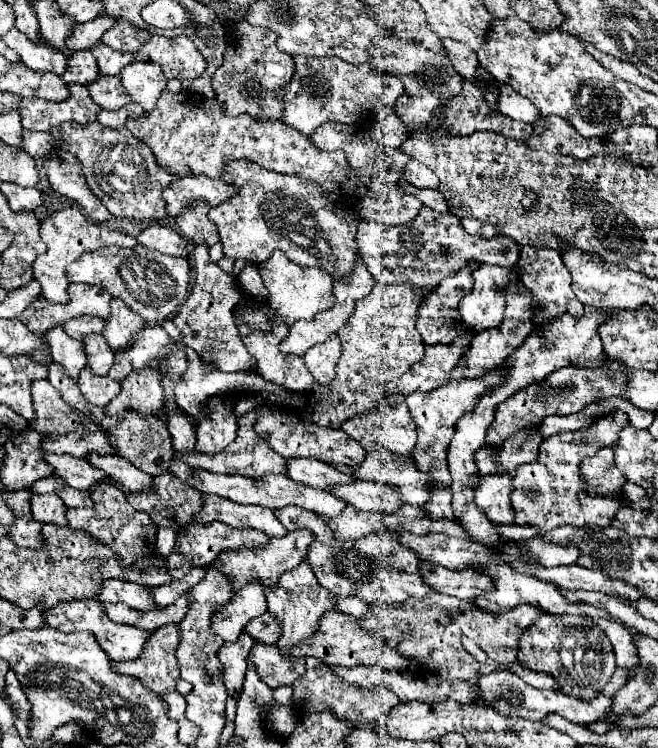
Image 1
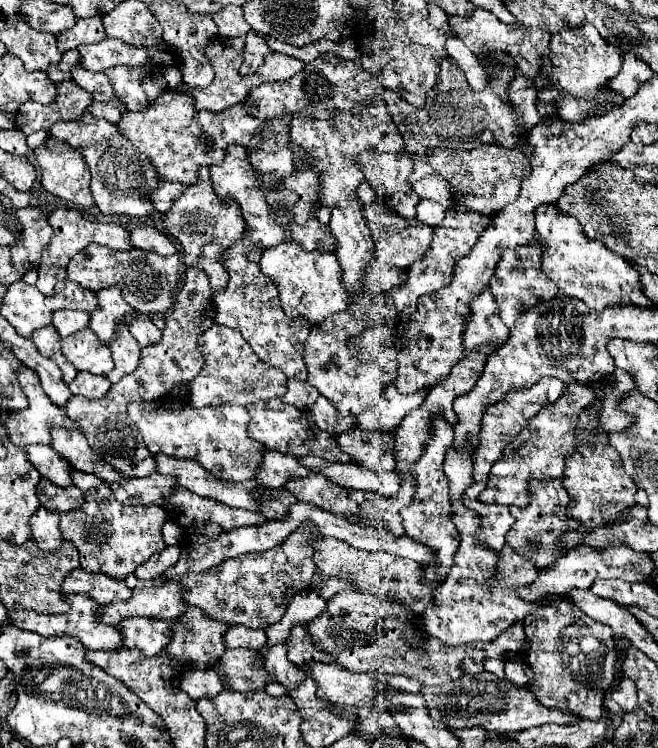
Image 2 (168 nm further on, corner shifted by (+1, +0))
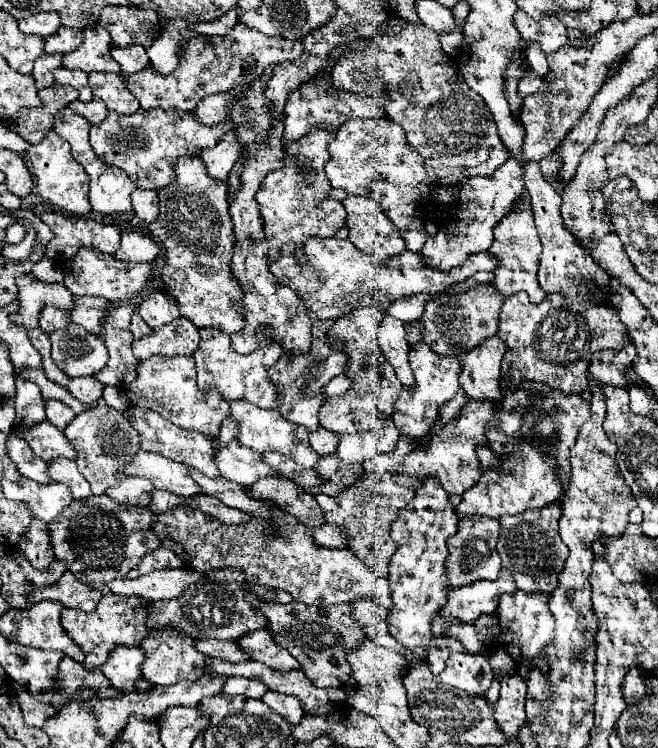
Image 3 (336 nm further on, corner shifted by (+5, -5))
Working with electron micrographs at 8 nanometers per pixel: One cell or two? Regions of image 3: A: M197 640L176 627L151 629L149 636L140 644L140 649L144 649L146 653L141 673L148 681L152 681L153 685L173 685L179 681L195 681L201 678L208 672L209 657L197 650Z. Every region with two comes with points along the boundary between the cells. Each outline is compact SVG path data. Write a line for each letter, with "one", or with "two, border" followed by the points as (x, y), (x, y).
A: one

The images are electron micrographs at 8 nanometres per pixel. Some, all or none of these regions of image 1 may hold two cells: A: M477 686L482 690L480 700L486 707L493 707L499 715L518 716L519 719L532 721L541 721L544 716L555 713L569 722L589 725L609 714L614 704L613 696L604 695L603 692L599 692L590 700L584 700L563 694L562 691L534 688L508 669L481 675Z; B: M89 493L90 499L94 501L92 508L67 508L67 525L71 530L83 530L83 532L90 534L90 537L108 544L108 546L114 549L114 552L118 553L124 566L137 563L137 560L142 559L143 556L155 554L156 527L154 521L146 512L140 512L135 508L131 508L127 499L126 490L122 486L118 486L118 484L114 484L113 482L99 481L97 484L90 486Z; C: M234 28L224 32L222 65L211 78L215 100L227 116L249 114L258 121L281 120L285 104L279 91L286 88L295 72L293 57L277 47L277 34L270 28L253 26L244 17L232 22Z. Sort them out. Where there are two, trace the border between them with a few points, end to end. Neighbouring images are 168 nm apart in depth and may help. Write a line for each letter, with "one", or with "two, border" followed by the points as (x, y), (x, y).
A: one
B: one
C: one

